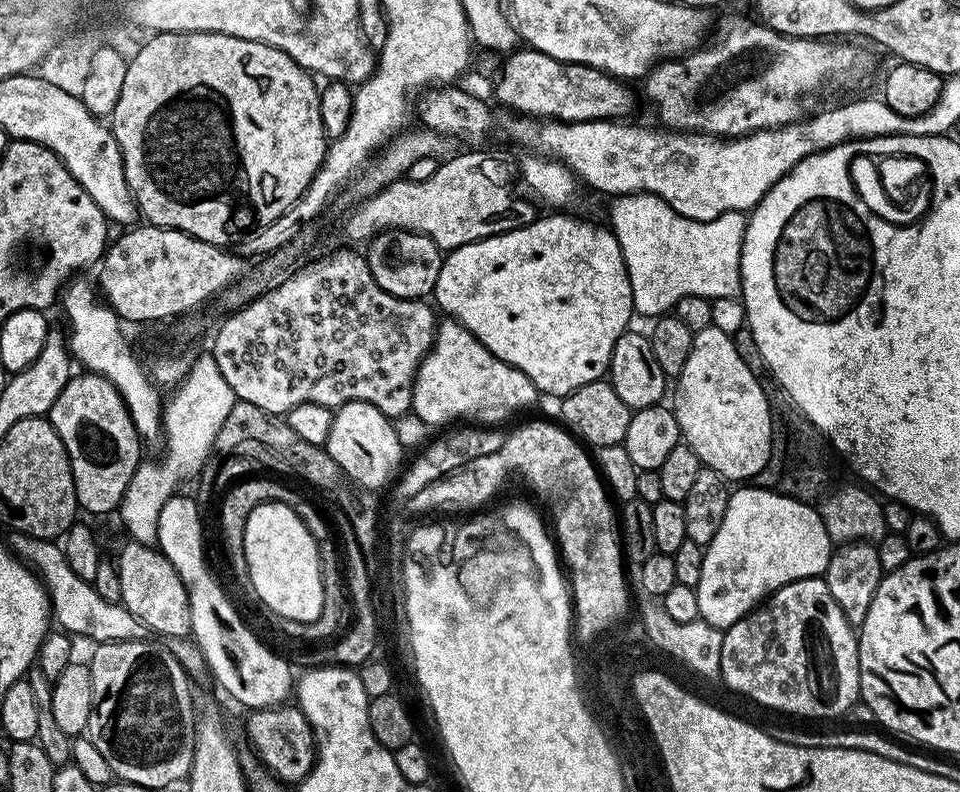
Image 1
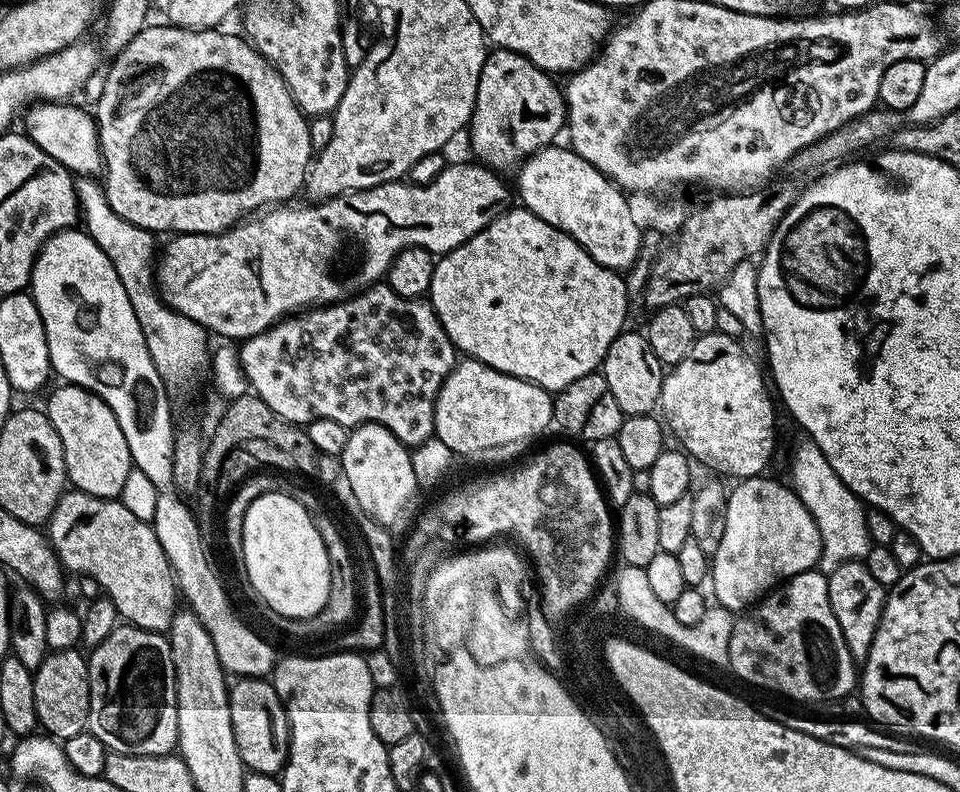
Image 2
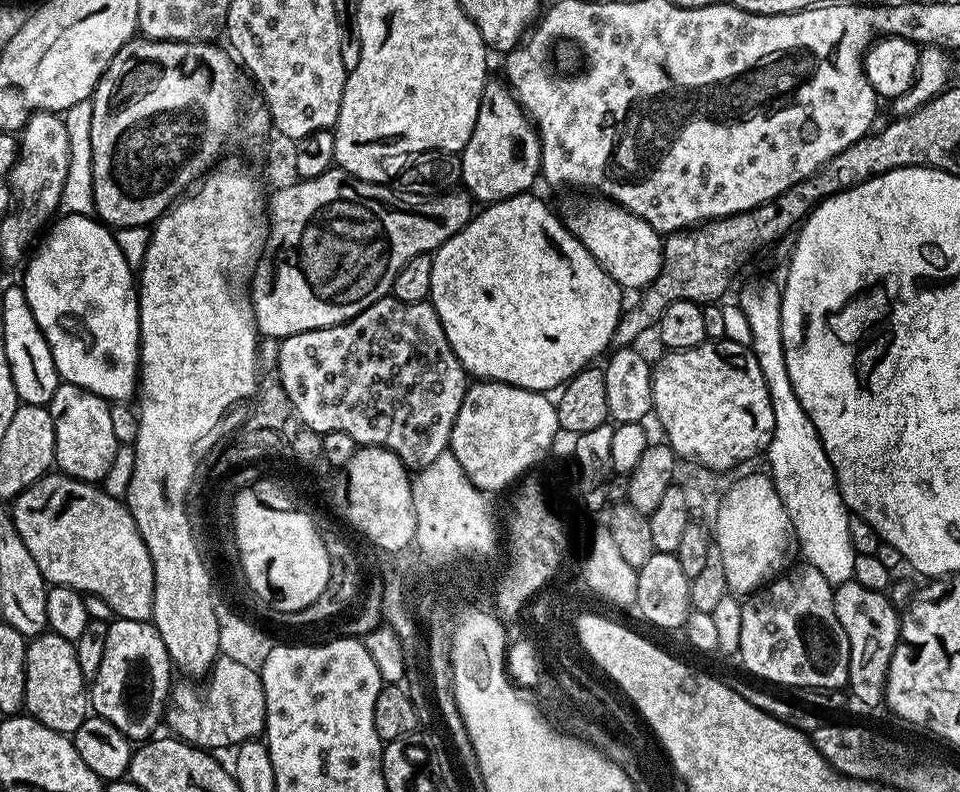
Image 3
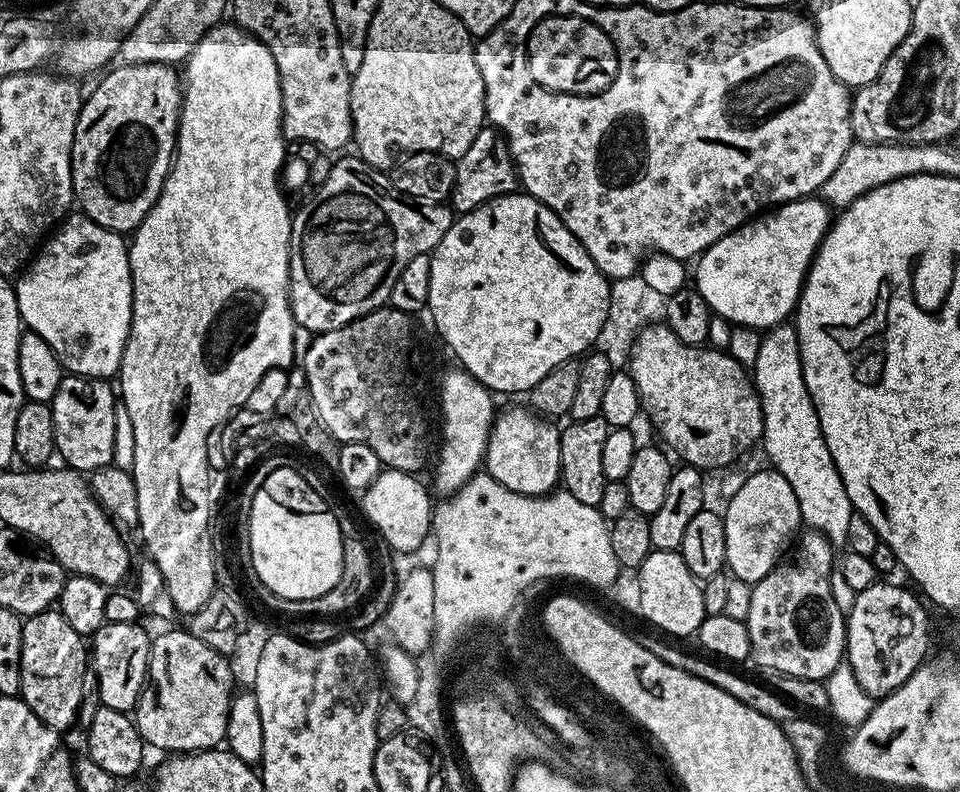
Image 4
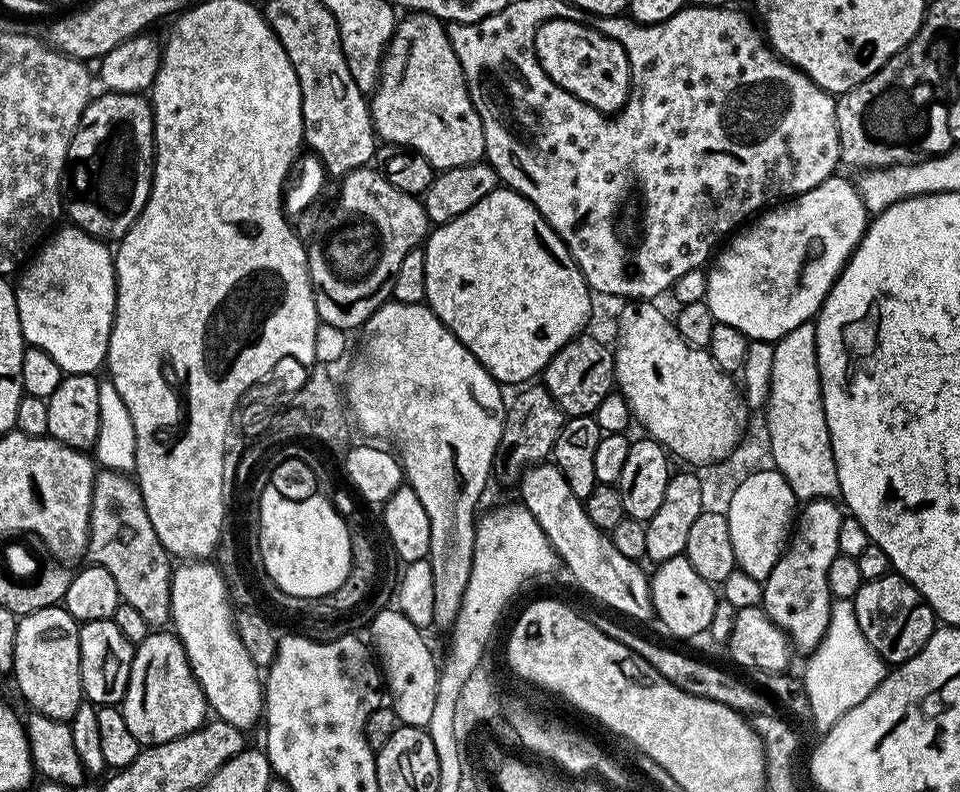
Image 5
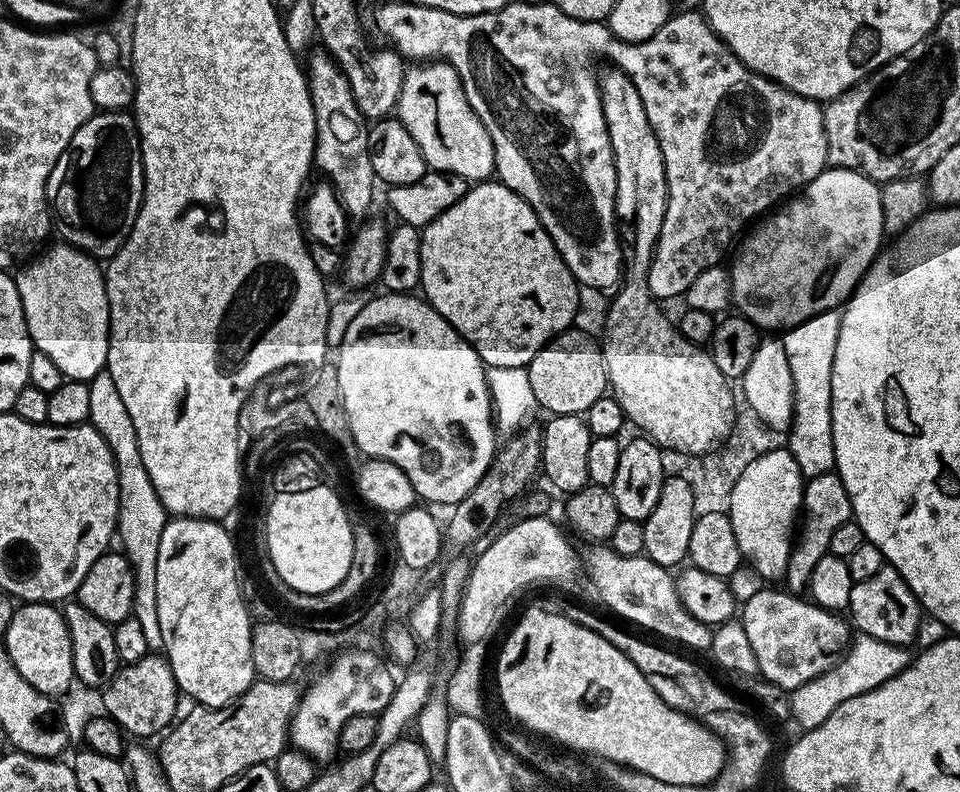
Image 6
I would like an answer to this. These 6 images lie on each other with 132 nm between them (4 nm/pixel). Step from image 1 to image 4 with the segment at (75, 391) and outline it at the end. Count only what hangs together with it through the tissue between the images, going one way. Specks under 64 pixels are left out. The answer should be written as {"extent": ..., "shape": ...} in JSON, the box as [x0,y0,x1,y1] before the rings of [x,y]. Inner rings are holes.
{"extent":[51,374,118,474],"shape":[[[68,374],[51,398],[56,452],[63,463],[80,474],[91,474],[113,463],[114,426],[118,396],[107,379]]]}

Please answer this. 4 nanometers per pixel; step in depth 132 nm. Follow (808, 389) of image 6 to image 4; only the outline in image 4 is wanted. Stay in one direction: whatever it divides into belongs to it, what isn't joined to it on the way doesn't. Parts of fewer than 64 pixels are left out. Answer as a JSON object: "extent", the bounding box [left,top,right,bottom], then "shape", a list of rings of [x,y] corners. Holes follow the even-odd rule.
{"extent":[750,323,854,545],"shape":[[[795,323],[777,324],[761,335],[758,358],[750,366],[750,375],[764,415],[762,451],[771,467],[790,482],[790,490],[798,498],[801,521],[811,531],[821,532],[832,545],[846,545],[846,529],[854,509],[826,446],[816,407],[802,374]]]}

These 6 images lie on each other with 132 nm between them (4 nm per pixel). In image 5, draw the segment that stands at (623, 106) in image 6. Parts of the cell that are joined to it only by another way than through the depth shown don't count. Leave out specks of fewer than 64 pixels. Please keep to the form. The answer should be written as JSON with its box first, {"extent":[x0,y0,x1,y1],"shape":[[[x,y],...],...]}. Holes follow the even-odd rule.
{"extent":[534,22,750,466],"shape":[[[546,22],[546,26],[536,32],[534,55],[544,73],[559,88],[586,102],[594,110],[615,114],[628,101],[628,92],[632,88],[632,67],[626,50],[614,42],[614,38],[606,38],[598,34],[598,30],[590,30],[590,26]],[[628,302],[625,303],[622,310],[622,318],[620,319],[620,334],[616,337],[614,345],[614,359],[616,362],[616,370],[614,373],[614,384],[618,389],[620,395],[628,400],[628,404],[632,407],[632,415],[635,423],[641,424],[645,428],[647,435],[653,440],[657,440],[662,447],[664,447],[673,457],[676,456],[680,460],[685,460],[685,465],[688,466],[703,466],[706,464],[718,464],[727,461],[741,447],[742,441],[740,439],[746,436],[746,429],[749,427],[748,415],[750,409],[742,399],[741,389],[738,387],[729,373],[724,372],[719,366],[718,362],[714,362],[714,358],[708,351],[703,348],[694,348],[691,344],[687,344],[682,338],[682,334],[678,334],[675,323],[671,319],[664,317],[664,312],[660,308],[655,308],[657,305],[652,302]]]}

